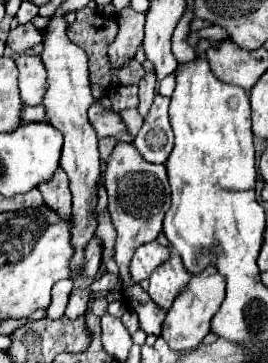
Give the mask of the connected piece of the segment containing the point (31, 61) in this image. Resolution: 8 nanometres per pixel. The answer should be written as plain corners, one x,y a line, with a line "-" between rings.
22,54
16,58
16,66
20,70
18,84
22,102
28,106
38,106
44,100
44,90
48,88
46,82
46,68
36,54

